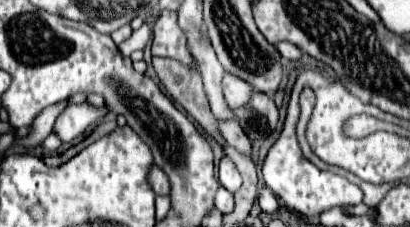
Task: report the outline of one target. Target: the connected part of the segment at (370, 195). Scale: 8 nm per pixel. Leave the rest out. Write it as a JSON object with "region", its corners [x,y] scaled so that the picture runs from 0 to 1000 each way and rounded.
{"region":[[[849,753],[849,771],[844,771],[844,789],[854,789],[859,806],[868,806],[868,815],[888,841],[888,894],[893,894],[898,912],[917,912],[917,903],[932,885],[932,815],[893,806],[893,797],[873,789],[868,771],[859,771],[854,753]]]}

